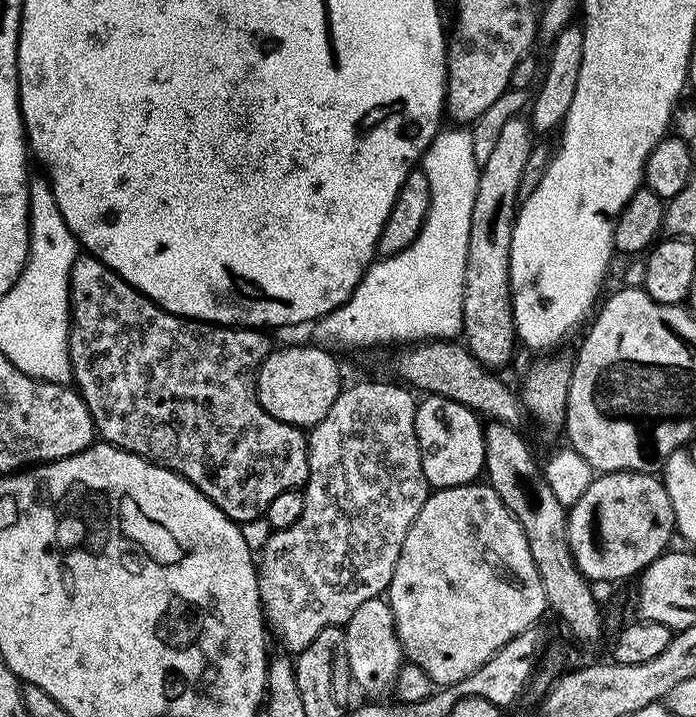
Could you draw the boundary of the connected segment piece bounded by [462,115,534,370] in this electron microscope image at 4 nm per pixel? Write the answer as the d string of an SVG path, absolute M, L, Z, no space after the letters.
M523 115L510 118L506 122L500 137L490 153L489 160L480 165L478 190L474 194L474 214L470 214L470 242L468 243L468 257L466 258L466 278L464 279L464 331L463 343L472 357L485 369L500 370L503 364L512 360L512 351L518 348L516 323L512 313L512 287L510 286L510 246L512 245L512 231L516 225L518 205L518 182L522 182L522 170L530 158L534 147L534 129Z

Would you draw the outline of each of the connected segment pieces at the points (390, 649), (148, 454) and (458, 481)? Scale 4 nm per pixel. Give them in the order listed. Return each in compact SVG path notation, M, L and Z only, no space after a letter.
M377 598L362 602L358 610L343 625L346 638L346 658L350 658L350 674L353 685L364 692L372 692L379 684L395 685L401 664L405 663L404 649L396 637L396 623L392 607L387 599Z
M91 254L77 255L70 274L68 306L70 309L68 357L72 363L72 380L80 397L84 399L90 410L99 439L103 443L113 444L115 448L120 448L124 452L143 456L144 459L159 464L161 468L169 468L171 472L177 472L184 480L190 481L214 507L222 510L222 514L226 514L241 526L247 526L251 520L256 520L259 516L261 519L267 513L270 502L274 502L274 498L278 498L278 494L291 488L303 489L307 484L308 437L305 429L296 428L293 424L287 424L274 418L261 406L256 393L256 379L262 362L270 351L268 340L260 333L263 331L259 327L225 326L176 316L173 312L167 312L161 308L149 296L143 296L137 288L127 284L117 272L107 268L101 260L97 260Z
M428 394L423 399L416 405L416 433L422 454L422 474L426 474L429 485L436 490L473 483L479 477L476 475L484 472L484 424L481 417L471 408L441 396Z

